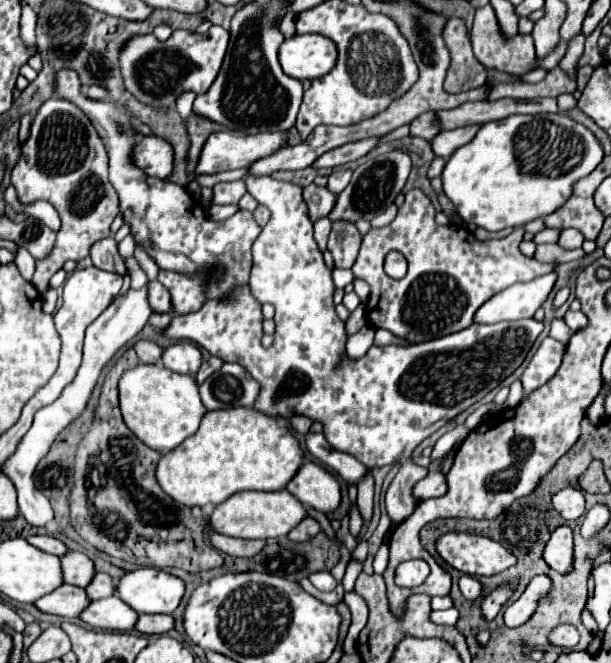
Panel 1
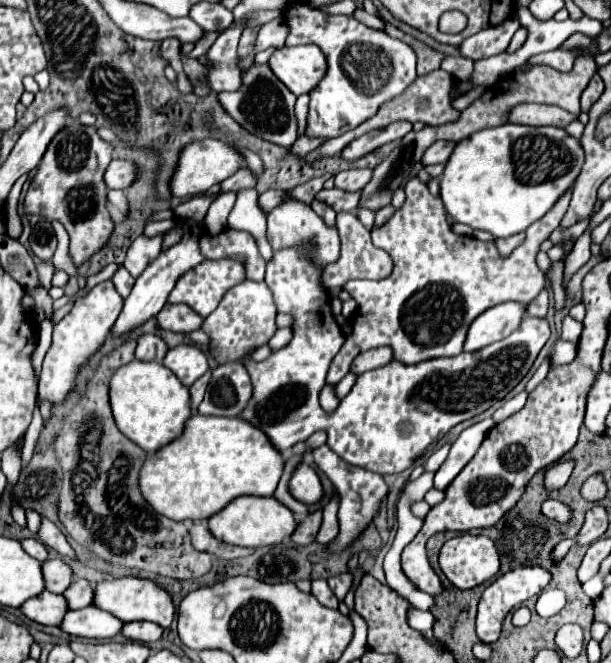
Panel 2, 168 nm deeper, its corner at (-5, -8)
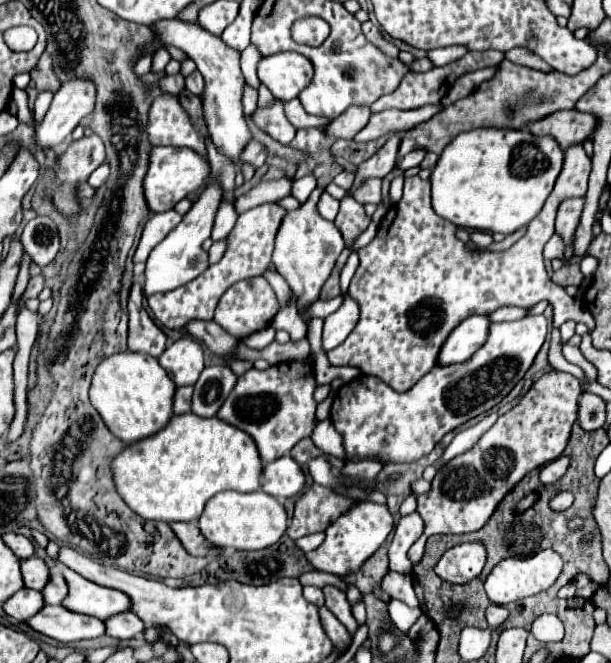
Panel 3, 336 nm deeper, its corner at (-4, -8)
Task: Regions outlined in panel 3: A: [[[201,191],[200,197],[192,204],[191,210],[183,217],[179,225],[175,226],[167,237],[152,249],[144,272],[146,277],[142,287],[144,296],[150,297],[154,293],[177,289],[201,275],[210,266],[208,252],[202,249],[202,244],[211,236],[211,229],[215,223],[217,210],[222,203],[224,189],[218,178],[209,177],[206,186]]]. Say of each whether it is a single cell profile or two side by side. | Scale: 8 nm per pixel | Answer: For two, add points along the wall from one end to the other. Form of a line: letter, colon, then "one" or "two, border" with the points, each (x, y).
A: one

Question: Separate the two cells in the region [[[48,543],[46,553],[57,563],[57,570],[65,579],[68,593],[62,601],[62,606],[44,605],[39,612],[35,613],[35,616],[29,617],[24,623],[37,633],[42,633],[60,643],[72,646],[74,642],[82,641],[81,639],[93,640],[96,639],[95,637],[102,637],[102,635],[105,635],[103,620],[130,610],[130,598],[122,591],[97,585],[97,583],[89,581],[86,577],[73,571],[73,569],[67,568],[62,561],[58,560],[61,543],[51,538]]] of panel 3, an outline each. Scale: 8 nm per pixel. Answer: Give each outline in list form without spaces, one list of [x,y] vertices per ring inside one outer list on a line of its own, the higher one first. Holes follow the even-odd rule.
[[[51,538],[48,543],[46,553],[57,563],[57,570],[67,584],[68,593],[62,601],[65,609],[101,620],[130,610],[131,600],[126,593],[97,585],[73,569],[67,568],[58,560],[61,543]]]
[[[44,605],[24,623],[37,633],[72,646],[81,639],[93,640],[105,635],[103,620],[73,613],[59,605]]]

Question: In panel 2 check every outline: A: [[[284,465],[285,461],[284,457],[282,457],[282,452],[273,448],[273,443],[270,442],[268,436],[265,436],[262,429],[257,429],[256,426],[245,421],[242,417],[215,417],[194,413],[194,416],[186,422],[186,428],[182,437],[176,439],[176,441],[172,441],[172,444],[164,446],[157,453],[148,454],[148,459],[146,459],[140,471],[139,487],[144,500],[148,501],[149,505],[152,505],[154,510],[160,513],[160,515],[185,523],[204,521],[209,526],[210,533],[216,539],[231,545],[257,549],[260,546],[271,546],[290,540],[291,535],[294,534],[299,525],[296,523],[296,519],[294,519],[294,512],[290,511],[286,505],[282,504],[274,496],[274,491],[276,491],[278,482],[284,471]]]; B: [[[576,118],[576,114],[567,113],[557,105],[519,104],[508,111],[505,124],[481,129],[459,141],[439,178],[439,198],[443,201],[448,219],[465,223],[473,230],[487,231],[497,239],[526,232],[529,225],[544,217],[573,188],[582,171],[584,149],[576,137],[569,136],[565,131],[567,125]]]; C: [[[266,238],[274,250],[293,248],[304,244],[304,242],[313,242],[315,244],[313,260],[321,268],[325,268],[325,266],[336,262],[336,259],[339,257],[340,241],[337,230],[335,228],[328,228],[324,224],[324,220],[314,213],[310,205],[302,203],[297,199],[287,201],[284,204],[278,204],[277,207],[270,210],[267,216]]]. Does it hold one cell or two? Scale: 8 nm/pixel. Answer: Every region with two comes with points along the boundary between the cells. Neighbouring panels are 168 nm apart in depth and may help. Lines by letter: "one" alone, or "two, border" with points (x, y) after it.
A: two, border (273, 496), (241, 494), (230, 500), (204, 521)
B: two, border (507, 122), (531, 126), (553, 125), (564, 128)
C: one

